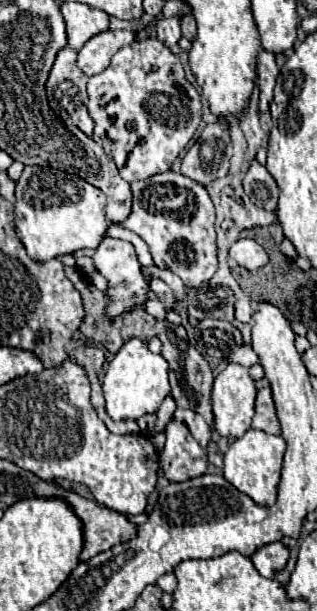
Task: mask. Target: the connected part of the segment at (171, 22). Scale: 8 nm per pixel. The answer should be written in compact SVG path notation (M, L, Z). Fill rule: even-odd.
M170 16L170 18L160 18L158 24L158 38L166 44L166 46L174 46L178 44L178 40L182 38L180 32L180 16Z

